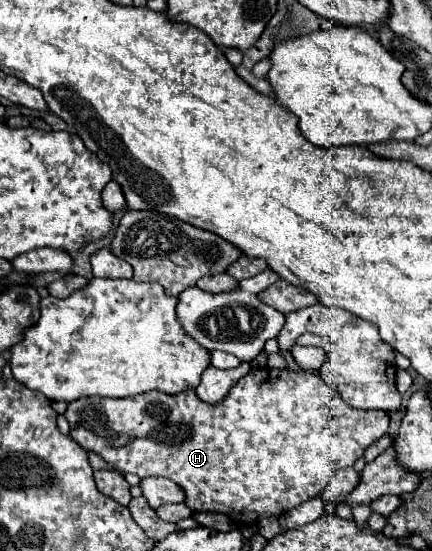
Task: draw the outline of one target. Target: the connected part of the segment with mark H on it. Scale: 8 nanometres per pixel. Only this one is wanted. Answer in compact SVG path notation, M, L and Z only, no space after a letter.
M269 367L251 371L249 375L241 377L239 383L227 395L227 399L223 401L223 405L207 405L207 403L199 401L195 391L183 391L177 397L171 397L167 393L159 393L159 391L147 391L147 393L141 393L141 395L135 395L135 397L125 397L125 399L111 399L111 397L81 397L81 399L75 399L67 405L65 419L69 421L69 427L71 427L69 437L79 447L83 447L85 451L97 453L99 457L103 457L107 463L115 465L123 473L135 473L141 479L143 477L167 477L167 479L175 481L177 485L181 485L185 489L185 495L187 495L185 503L191 505L193 511L225 513L225 515L229 515L229 519L237 527L241 527L243 523L257 523L263 517L277 517L277 515L301 505L303 501L311 499L313 495L325 491L329 479L339 469L353 467L353 463L363 457L363 451L369 445L373 445L379 437L383 437L387 433L387 427L389 427L389 415L387 413L351 409L349 405L343 403L343 399L335 393L335 389L331 389L319 377L319 373L295 373L295 371L289 371L289 369L279 371L279 369L269 369Z

